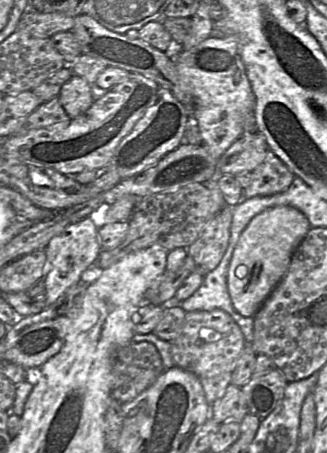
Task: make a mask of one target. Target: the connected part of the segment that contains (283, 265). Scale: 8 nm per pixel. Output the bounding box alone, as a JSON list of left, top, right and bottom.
[227,206,310,317]

